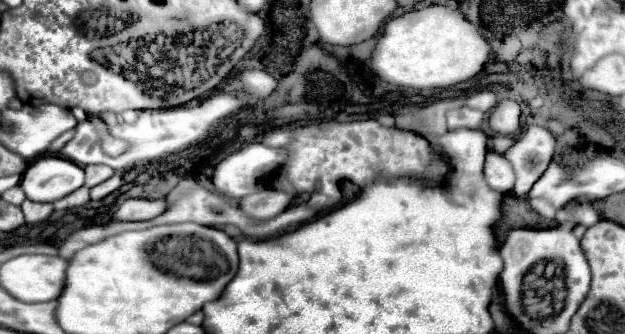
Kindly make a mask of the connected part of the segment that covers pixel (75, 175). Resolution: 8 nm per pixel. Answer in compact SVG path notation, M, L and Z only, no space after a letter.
M43 156L27 166L19 186L31 202L55 202L81 188L83 182L85 172L75 162Z

